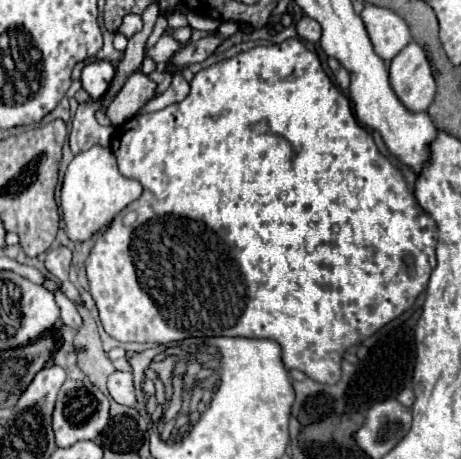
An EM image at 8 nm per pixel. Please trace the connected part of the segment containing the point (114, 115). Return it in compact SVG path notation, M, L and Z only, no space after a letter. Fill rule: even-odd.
M134 72L108 108L108 118L112 126L120 126L128 118L136 116L140 108L154 98L156 98L156 82L152 82L142 72Z

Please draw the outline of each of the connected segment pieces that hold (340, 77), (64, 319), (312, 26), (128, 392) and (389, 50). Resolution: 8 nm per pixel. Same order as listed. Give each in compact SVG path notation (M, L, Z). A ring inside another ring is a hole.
M328 58L328 66L330 66L336 82L340 84L340 88L346 92L346 90L348 90L348 84L350 84L350 76L348 76L346 68L344 68L338 60L334 60L334 58Z
M56 290L54 296L56 296L56 304L58 304L58 308L60 308L60 322L62 322L64 326L74 326L74 328L78 328L78 326L82 324L82 318L78 316L74 302L68 300L62 290Z
M302 16L298 22L296 22L296 32L300 38L308 40L308 42L318 42L320 40L320 26L316 20L312 18L306 18Z
M130 372L110 374L108 392L122 406L130 406L130 408L136 406L136 396L134 396L134 386L132 386L132 374Z
M366 4L360 16L368 30L374 52L382 60L390 62L410 42L410 30L404 24L404 18L396 12L374 4Z

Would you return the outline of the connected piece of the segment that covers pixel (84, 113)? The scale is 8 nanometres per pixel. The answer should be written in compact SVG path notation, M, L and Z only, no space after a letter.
M90 100L78 106L76 116L72 118L70 130L70 150L72 154L80 154L90 150L92 146L108 146L112 138L112 128L104 128L96 122L94 112L100 108L102 100Z

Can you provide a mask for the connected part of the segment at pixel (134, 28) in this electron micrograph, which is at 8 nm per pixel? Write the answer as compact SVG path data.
M130 14L124 18L122 26L118 28L118 32L122 32L126 38L132 38L138 30L142 30L142 18L136 16L136 14Z

